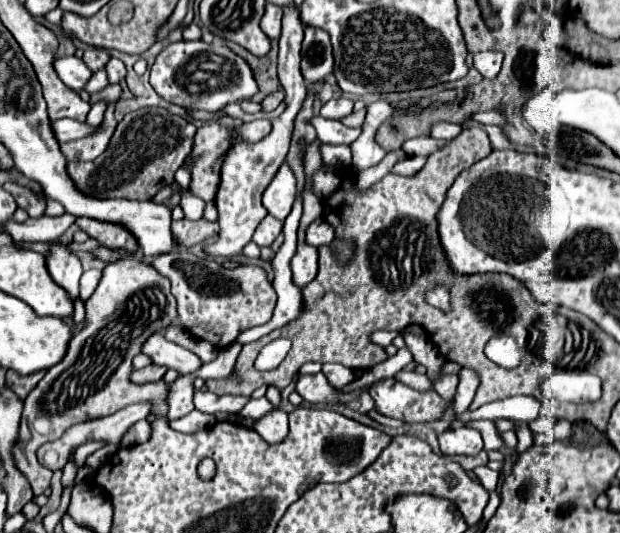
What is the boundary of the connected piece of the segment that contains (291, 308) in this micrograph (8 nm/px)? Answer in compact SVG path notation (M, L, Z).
M298 195L298 197L296 197L296 203L294 203L294 207L292 207L292 211L290 211L290 215L288 215L288 217L286 217L286 221L284 221L284 243L282 243L280 251L274 255L274 259L272 259L274 273L276 273L276 277L274 277L274 287L276 287L276 295L278 295L278 305L276 305L274 317L272 317L266 325L262 325L262 327L250 327L250 331L240 333L240 335L238 335L238 339L236 339L238 343L252 343L252 341L256 341L256 339L260 339L260 337L268 335L270 331L274 331L274 329L278 329L278 327L286 325L288 321L292 321L292 319L296 319L296 317L300 317L300 315L302 315L302 311L304 311L304 297L302 297L302 289L298 289L298 287L294 285L294 281L292 281L292 271L290 271L290 259L292 259L294 251L296 251L296 229L298 229L300 215L302 215L302 197Z

